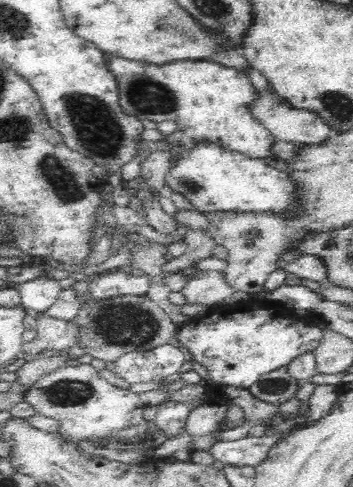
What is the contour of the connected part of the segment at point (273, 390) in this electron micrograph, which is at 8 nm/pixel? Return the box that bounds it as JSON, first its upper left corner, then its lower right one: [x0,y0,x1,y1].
[249,368,298,404]

